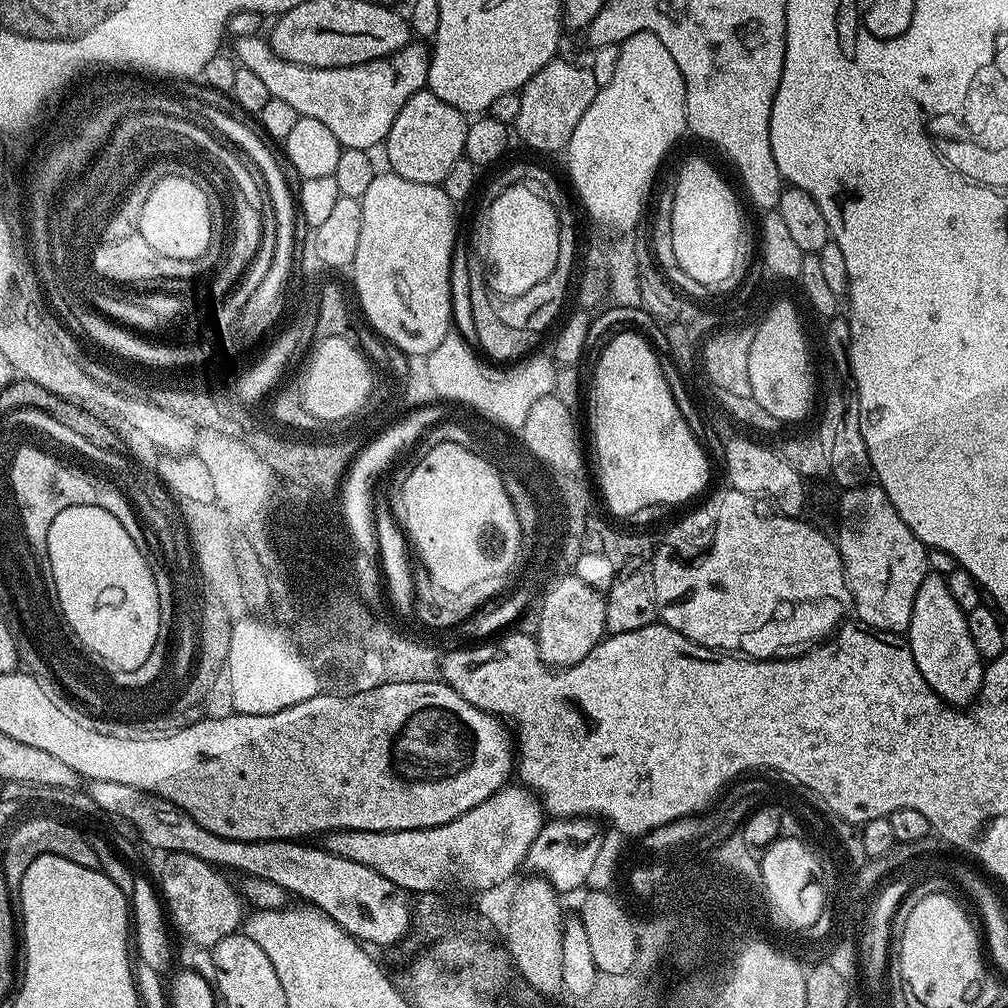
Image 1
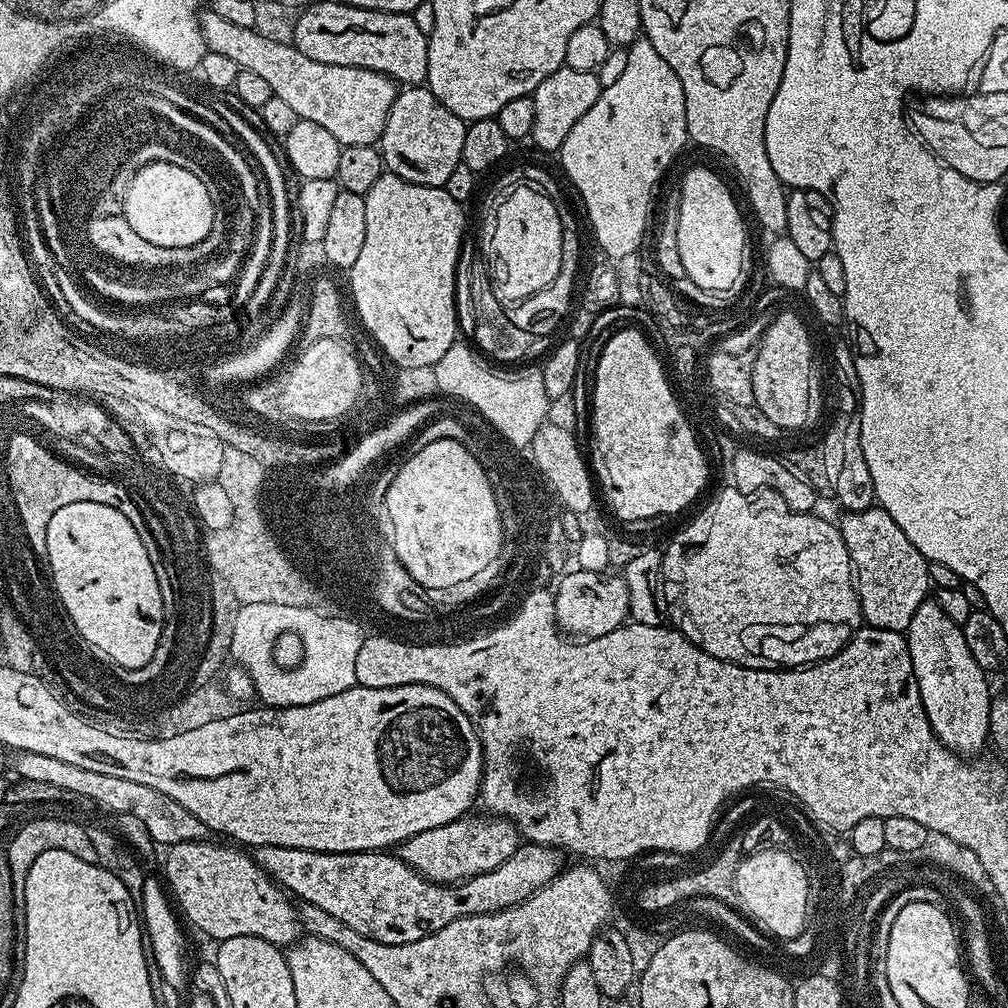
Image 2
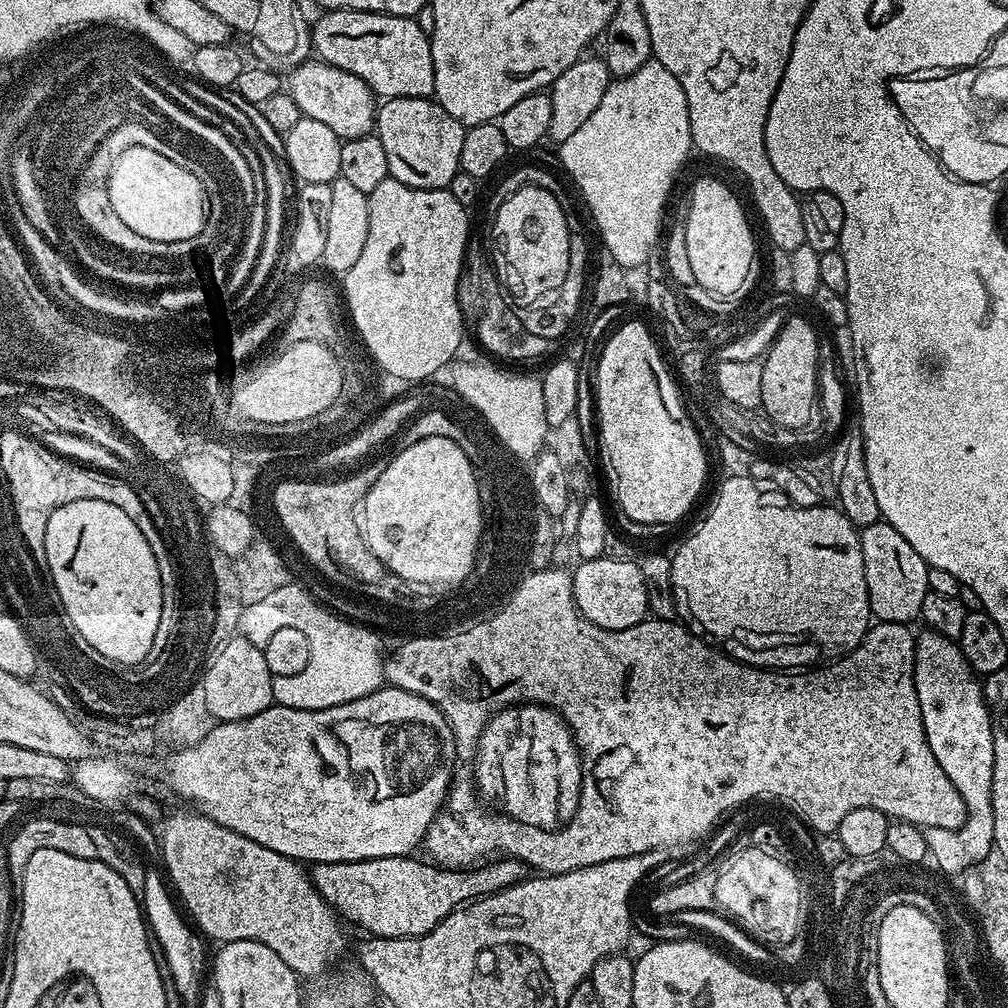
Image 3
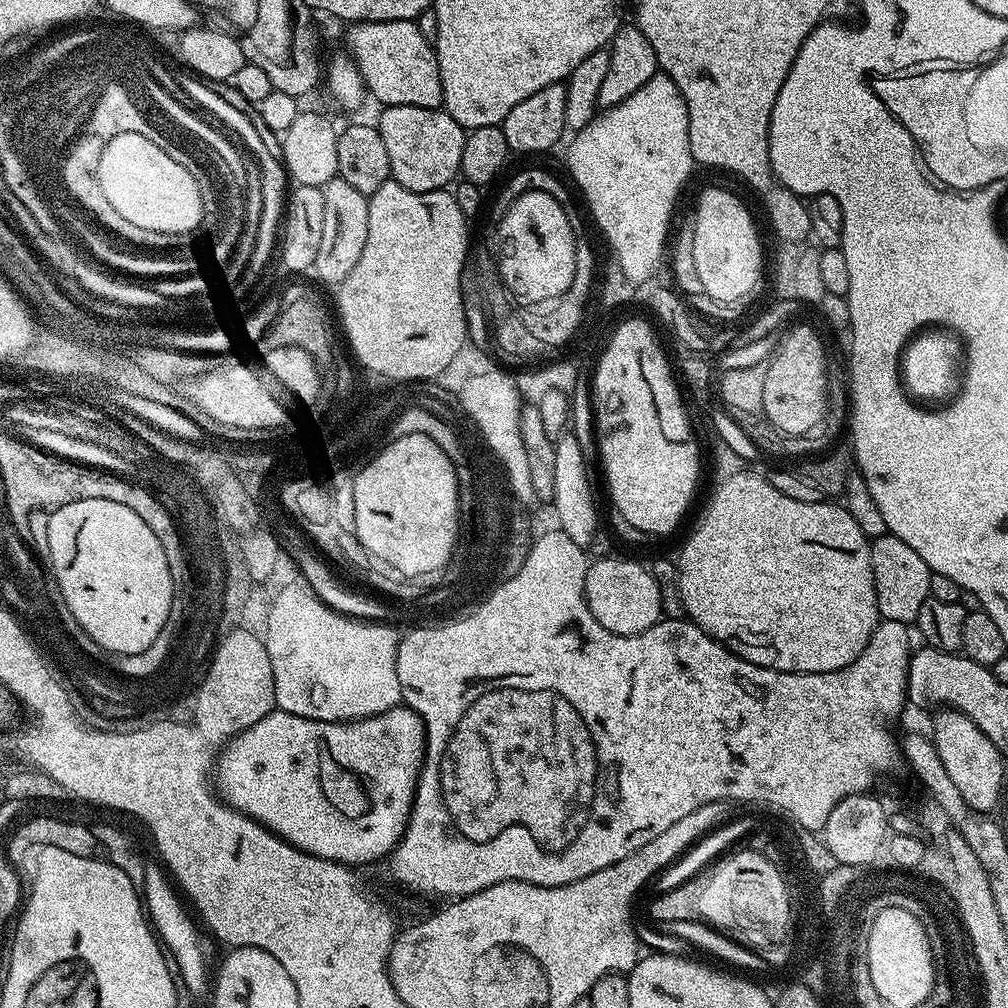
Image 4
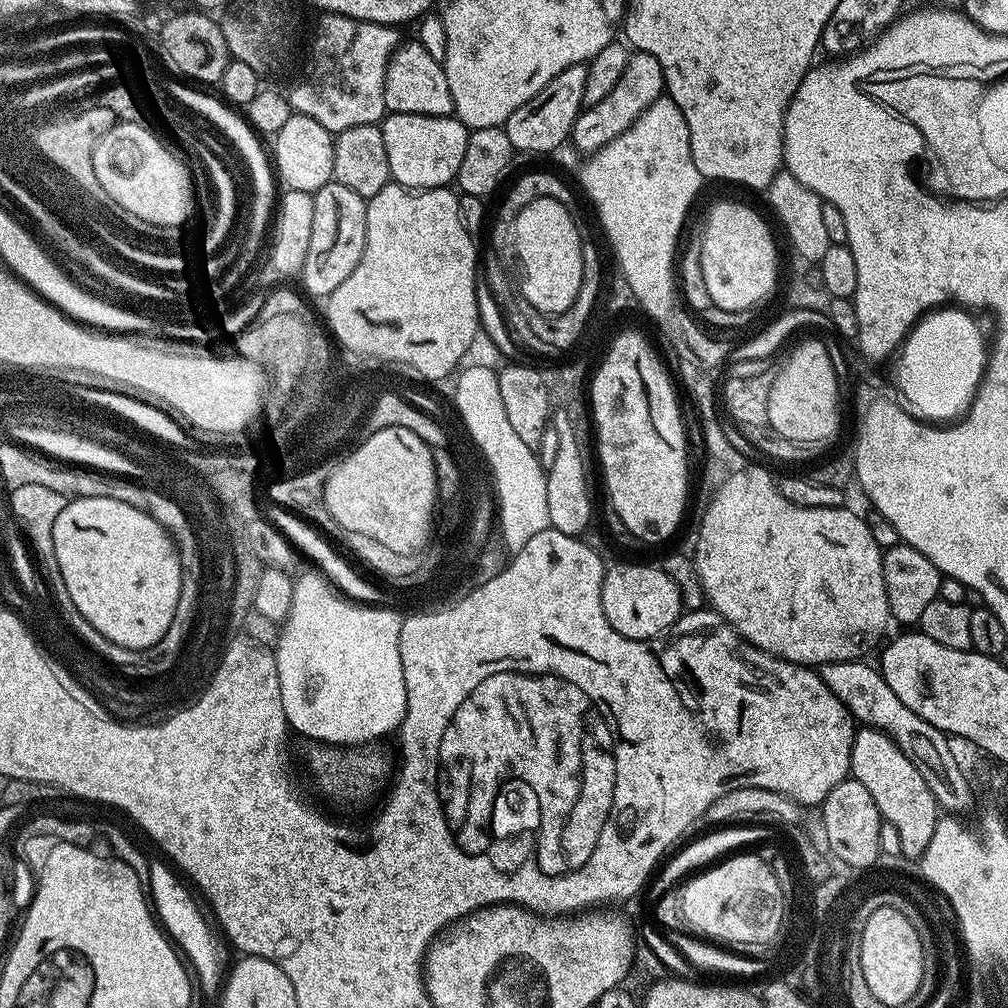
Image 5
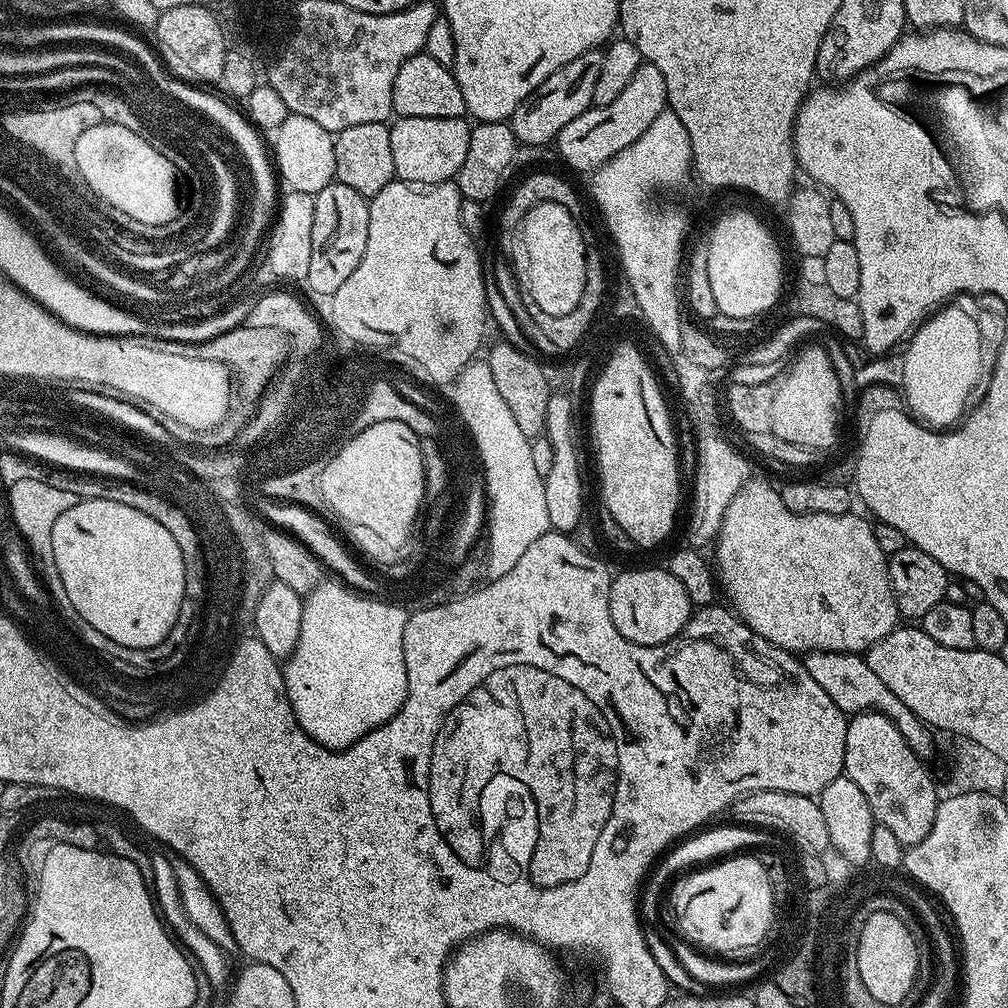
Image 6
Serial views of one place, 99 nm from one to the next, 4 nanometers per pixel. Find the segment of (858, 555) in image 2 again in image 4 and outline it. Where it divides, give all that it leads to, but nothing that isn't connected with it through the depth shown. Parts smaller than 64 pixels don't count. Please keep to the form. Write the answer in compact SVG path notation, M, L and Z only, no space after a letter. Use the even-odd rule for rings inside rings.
M885 534L875 537L872 545L872 569L876 578L876 593L878 606L883 619L893 620L911 625L918 618L918 610L922 610L922 602L926 602L932 595L932 569L918 558L906 542L897 536Z

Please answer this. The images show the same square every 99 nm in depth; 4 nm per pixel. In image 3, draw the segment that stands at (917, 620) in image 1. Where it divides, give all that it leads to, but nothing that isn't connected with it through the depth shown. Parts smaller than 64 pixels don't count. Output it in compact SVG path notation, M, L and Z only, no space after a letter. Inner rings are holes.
M924 630L924 633L919 633L916 636L916 660L912 663L912 669L915 674L915 694L916 694L916 704L920 712L920 717L923 722L924 730L924 739L927 742L927 745L930 746L931 753L934 754L934 758L938 760L939 766L942 768L943 773L950 778L950 782L954 783L955 789L958 790L962 796L965 817L961 825L957 828L946 828L946 827L926 827L921 829L924 840L926 840L927 848L931 859L935 860L937 866L946 874L950 876L962 876L965 875L968 871L971 871L974 867L977 867L982 863L988 852L990 852L993 846L993 836L994 836L994 814L992 803L990 802L990 793L991 793L991 775L994 772L994 744L993 744L993 734L994 734L994 723L992 724L990 720L991 711L984 700L983 687L977 678L975 672L972 671L972 668L966 662L966 658L962 654L959 643L950 638L946 638L942 634L933 632L931 630Z

